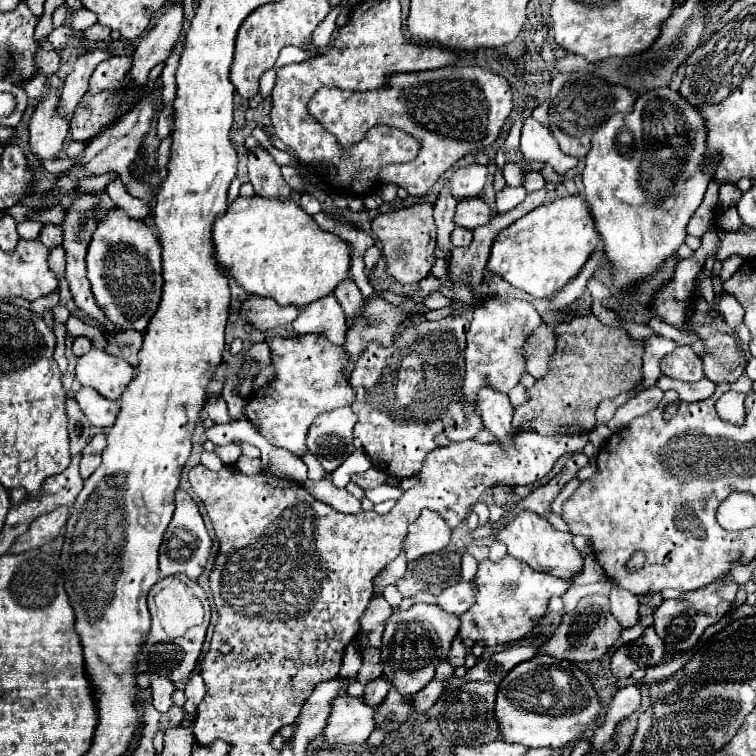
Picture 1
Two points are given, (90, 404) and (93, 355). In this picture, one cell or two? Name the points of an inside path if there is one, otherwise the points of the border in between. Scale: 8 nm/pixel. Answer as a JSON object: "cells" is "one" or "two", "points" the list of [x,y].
{"cells":"two","points":[[79,386],[93,387],[95,390],[97,390],[99,394],[101,394],[102,397],[105,397],[107,400],[119,401]]}

